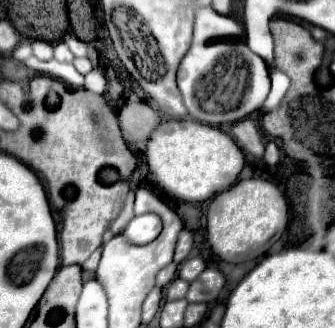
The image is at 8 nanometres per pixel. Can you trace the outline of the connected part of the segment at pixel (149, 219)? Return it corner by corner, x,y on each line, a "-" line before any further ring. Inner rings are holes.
146,213
134,217
122,235
134,245
146,245
152,243
160,235
160,231
162,231
162,219
156,213

